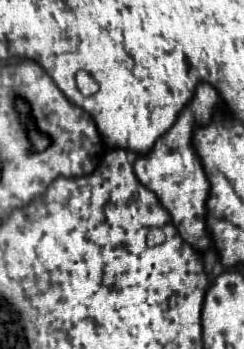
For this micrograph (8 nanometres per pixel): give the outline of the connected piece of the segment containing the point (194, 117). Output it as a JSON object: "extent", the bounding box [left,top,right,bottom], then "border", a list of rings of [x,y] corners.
{"extent":[133,83,223,253],"border":[[[201,83],[195,91],[191,105],[185,107],[185,111],[179,115],[175,125],[157,139],[151,153],[139,155],[133,165],[137,179],[145,187],[149,187],[149,191],[153,191],[157,199],[161,199],[161,205],[169,211],[173,225],[177,227],[177,231],[181,231],[181,237],[199,253],[211,247],[211,239],[205,231],[205,201],[209,195],[209,181],[203,173],[197,153],[193,153],[191,135],[193,135],[193,123],[195,125],[209,123],[217,107],[223,107],[217,91],[211,85]]]}

